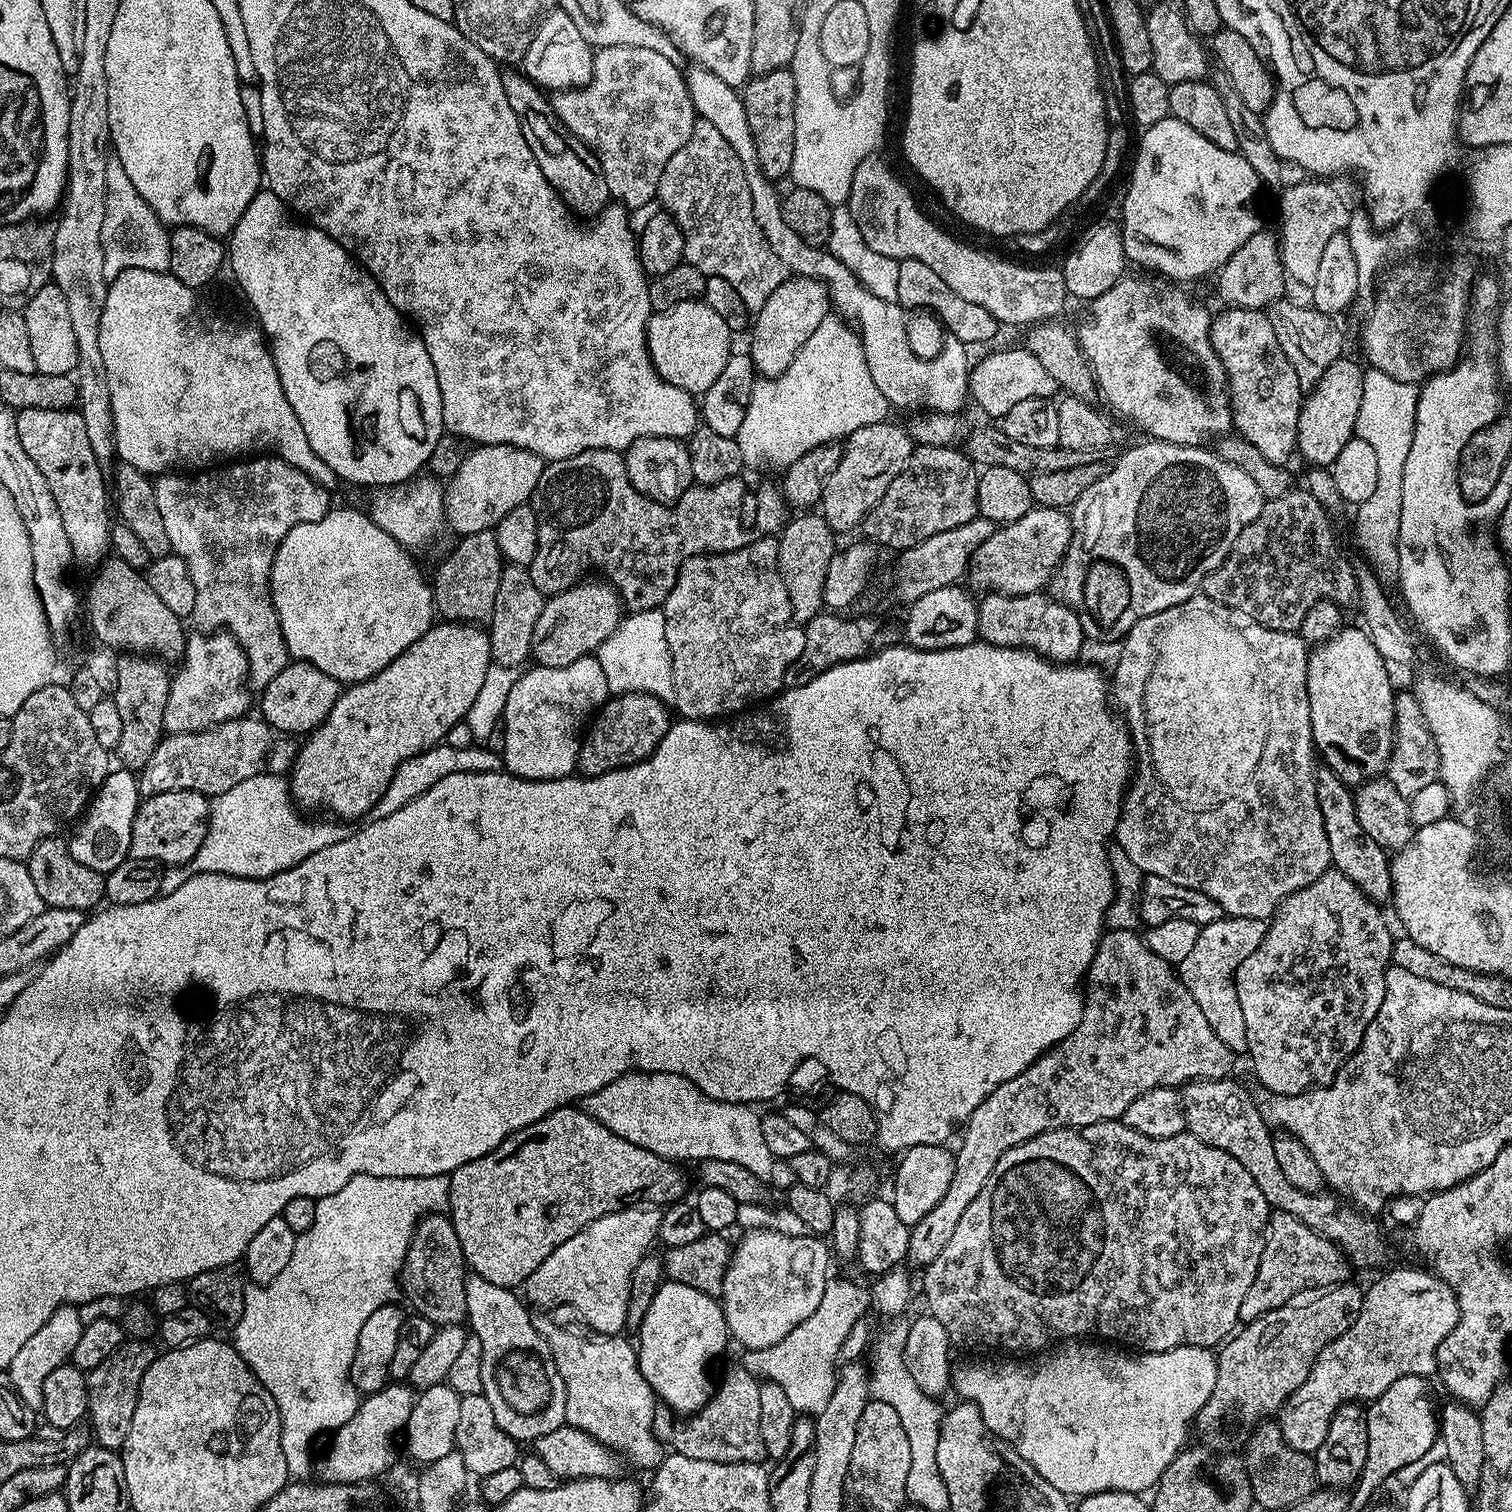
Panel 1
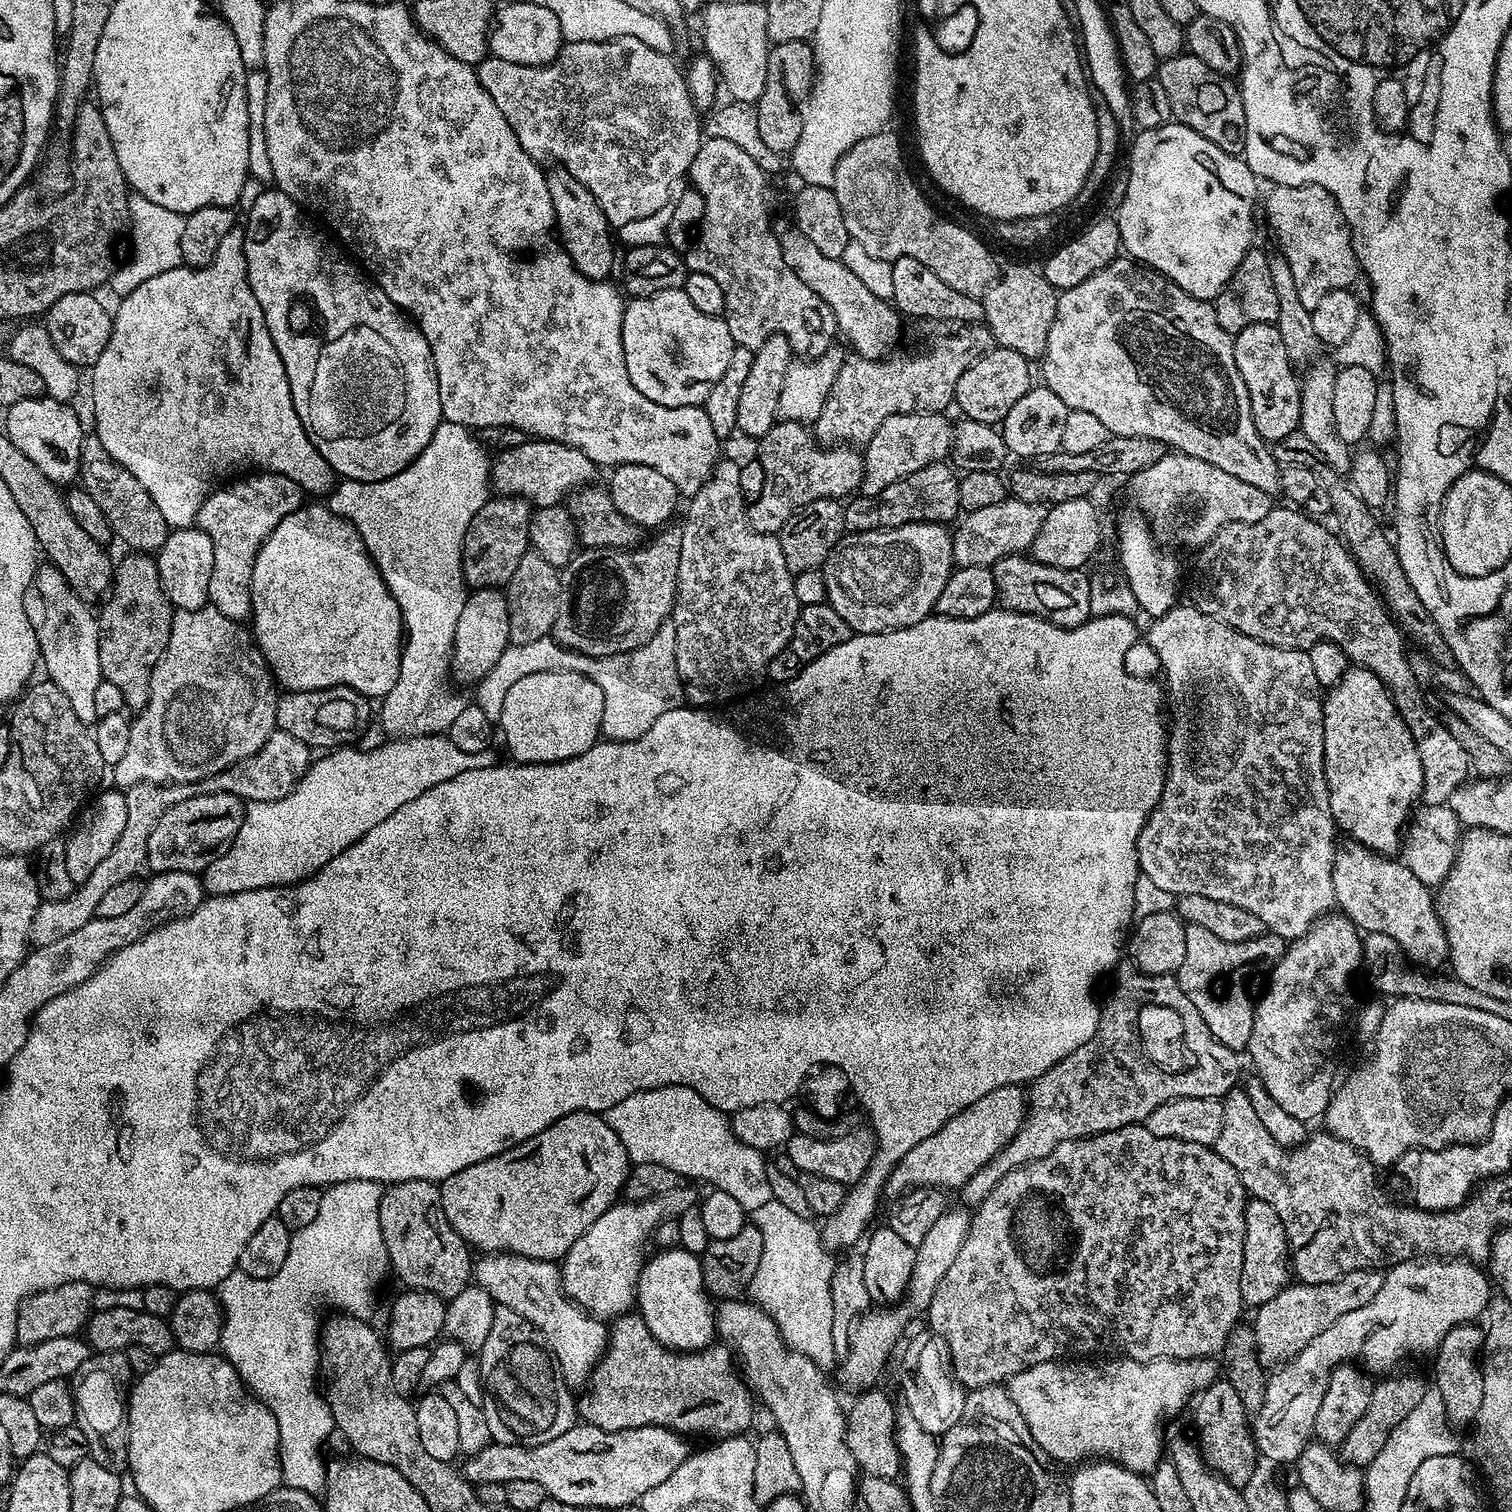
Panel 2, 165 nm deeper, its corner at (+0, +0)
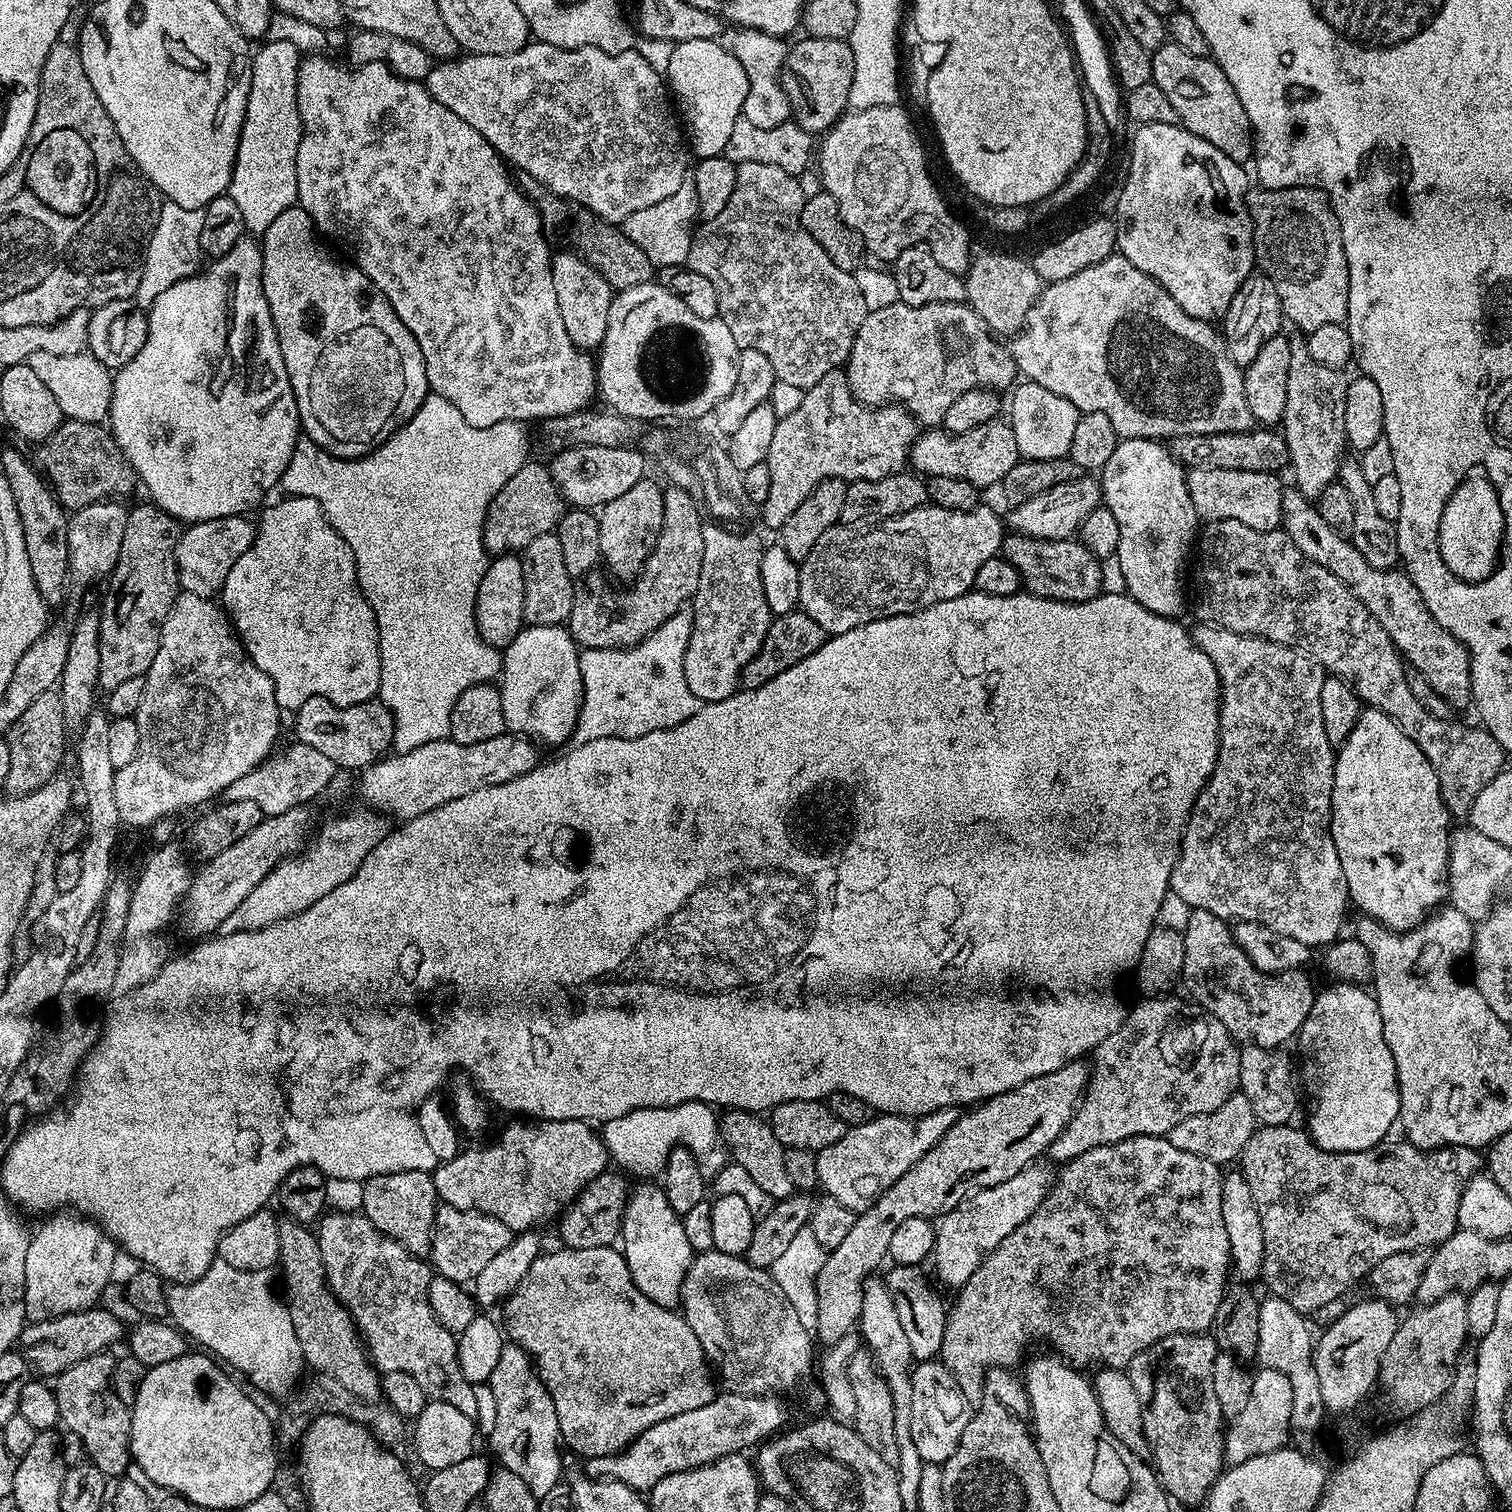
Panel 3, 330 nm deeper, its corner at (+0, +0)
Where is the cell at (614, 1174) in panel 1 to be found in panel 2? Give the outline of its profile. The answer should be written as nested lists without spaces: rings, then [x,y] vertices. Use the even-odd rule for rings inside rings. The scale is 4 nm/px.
[[[575,1112],[566,1114],[566,1118],[558,1118],[558,1122],[554,1122],[546,1130],[534,1134],[534,1138],[526,1138],[526,1142],[522,1142],[502,1154],[491,1156],[482,1162],[474,1162],[474,1166],[466,1166],[466,1170],[458,1170],[458,1174],[450,1174],[450,1178],[446,1178],[440,1184],[442,1210],[446,1214],[446,1218],[450,1218],[450,1226],[454,1226],[454,1230],[463,1238],[465,1244],[473,1249],[481,1248],[479,1250],[481,1253],[511,1252],[513,1256],[560,1262],[570,1250],[570,1246],[574,1246],[574,1242],[578,1242],[578,1238],[582,1238],[582,1234],[586,1234],[586,1230],[590,1226],[594,1226],[594,1222],[598,1222],[598,1218],[602,1218],[602,1214],[606,1214],[606,1210],[610,1210],[612,1205],[621,1199],[629,1171],[630,1159],[626,1146],[619,1140],[618,1134],[614,1130],[610,1130],[603,1115],[599,1112]]]

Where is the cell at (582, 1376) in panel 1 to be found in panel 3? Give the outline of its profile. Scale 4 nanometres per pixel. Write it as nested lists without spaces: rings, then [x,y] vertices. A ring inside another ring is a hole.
[[[441,1203],[436,1210],[436,1227],[432,1233],[430,1260],[439,1275],[467,1285],[475,1281],[478,1274],[482,1274],[482,1266],[486,1266],[486,1262],[490,1262],[494,1254],[510,1246],[513,1237],[513,1232],[496,1216],[458,1210],[454,1206]]]

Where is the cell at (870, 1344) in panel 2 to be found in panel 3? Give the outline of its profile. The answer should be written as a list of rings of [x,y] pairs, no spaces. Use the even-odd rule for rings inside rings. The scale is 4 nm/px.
[[[1033,1162],[1014,1174],[1014,1178],[1006,1178],[1006,1182],[998,1186],[980,1188],[973,1192],[958,1206],[954,1206],[954,1210],[939,1217],[934,1261],[936,1260],[935,1279],[941,1285],[944,1283],[951,1290],[959,1290],[970,1278],[970,1274],[978,1270],[980,1263],[1001,1242],[1010,1238],[1010,1234],[1014,1234],[1014,1230],[1022,1226],[1022,1222],[1026,1222],[1034,1210],[1038,1210],[1054,1179],[1053,1169],[1050,1170],[1047,1166],[1049,1167],[1044,1162]]]

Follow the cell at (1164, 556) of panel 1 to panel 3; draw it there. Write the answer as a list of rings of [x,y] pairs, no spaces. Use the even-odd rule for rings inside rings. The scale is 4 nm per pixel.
[[[1194,468],[1187,473],[1186,479],[1190,490],[1190,502],[1194,502],[1194,510],[1201,521],[1237,520],[1259,532],[1274,532],[1281,527],[1282,494],[1284,488],[1280,484],[1281,477],[1271,472],[1255,472],[1254,470],[1206,470]]]

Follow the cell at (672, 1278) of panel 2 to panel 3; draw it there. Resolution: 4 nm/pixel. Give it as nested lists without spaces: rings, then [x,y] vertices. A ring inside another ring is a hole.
[[[659,1183],[640,1184],[637,1188],[635,1185],[631,1191],[624,1211],[622,1251],[630,1266],[634,1286],[638,1286],[650,1302],[658,1302],[658,1306],[671,1309],[681,1303],[682,1282],[690,1270],[694,1253],[686,1238],[686,1230],[682,1230],[682,1218],[670,1206]]]

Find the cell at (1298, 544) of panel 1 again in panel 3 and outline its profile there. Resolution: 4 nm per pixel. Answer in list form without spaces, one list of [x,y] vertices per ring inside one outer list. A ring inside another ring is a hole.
[[[1237,520],[1207,521],[1198,536],[1198,556],[1199,552],[1200,565],[1196,568],[1196,616],[1200,624],[1214,624],[1217,628],[1225,628],[1238,633],[1240,636],[1257,636],[1287,648],[1303,650],[1313,660],[1318,661],[1331,675],[1346,681],[1367,707],[1382,710],[1382,714],[1394,718],[1394,722],[1398,722],[1398,726],[1402,726],[1402,730],[1406,730],[1406,735],[1416,743],[1418,750],[1422,750],[1422,754],[1426,754],[1426,762],[1430,762],[1430,766],[1434,766],[1434,774],[1438,774],[1438,786],[1442,794],[1442,802],[1448,807],[1448,811],[1453,817],[1467,817],[1471,813],[1474,798],[1478,798],[1478,794],[1482,794],[1482,786],[1486,786],[1486,782],[1493,780],[1506,767],[1506,757],[1502,746],[1488,733],[1487,728],[1483,726],[1471,728],[1468,724],[1456,724],[1455,719],[1434,718],[1434,714],[1430,714],[1430,710],[1426,710],[1426,706],[1422,706],[1422,702],[1418,702],[1418,698],[1414,698],[1414,693],[1410,690],[1410,682],[1406,682],[1406,661],[1394,646],[1390,634],[1386,634],[1386,630],[1382,630],[1382,626],[1374,618],[1374,614],[1370,614],[1370,610],[1366,610],[1366,606],[1362,606],[1362,602],[1358,602],[1356,595],[1342,581],[1334,578],[1334,574],[1330,574],[1330,570],[1318,566],[1318,562],[1306,558],[1306,554],[1302,554],[1302,550],[1298,550],[1298,546],[1294,546],[1294,542],[1284,531],[1259,532]]]

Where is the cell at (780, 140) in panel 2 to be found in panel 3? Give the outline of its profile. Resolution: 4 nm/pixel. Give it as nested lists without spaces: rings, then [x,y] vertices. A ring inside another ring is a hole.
[[[805,35],[789,47],[787,71],[796,79],[796,89],[791,89],[791,119],[802,130],[811,134],[823,134],[844,115],[848,108],[850,86],[854,82],[856,55],[848,40],[814,38]]]

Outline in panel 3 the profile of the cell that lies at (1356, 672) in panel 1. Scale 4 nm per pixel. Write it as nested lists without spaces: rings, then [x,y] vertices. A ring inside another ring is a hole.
[[[1365,707],[1361,711],[1358,722],[1354,722],[1354,730],[1350,730],[1350,738],[1339,745],[1334,766],[1334,786],[1332,787],[1332,837],[1334,850],[1338,850],[1338,862],[1342,862],[1342,874],[1346,874],[1348,899],[1361,909],[1363,915],[1371,916],[1373,920],[1391,928],[1393,932],[1409,932],[1418,927],[1430,913],[1441,907],[1448,900],[1448,841],[1450,839],[1450,813],[1442,802],[1442,794],[1438,786],[1438,774],[1434,774],[1434,766],[1426,762],[1426,754],[1418,750],[1418,746],[1406,735],[1406,730],[1394,722],[1382,710]]]

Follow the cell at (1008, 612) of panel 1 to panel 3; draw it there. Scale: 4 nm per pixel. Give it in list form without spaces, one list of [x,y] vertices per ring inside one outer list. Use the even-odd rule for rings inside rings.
[[[1009,531],[1000,545],[999,555],[1018,570],[1021,585],[1033,596],[1077,604],[1101,595],[1100,583],[1104,580],[1101,557],[1095,556],[1079,539],[1047,540]]]

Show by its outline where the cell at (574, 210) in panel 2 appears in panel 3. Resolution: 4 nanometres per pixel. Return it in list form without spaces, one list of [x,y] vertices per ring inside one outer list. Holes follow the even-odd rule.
[[[560,250],[552,257],[552,277],[554,295],[558,298],[558,310],[562,313],[562,322],[566,325],[566,334],[576,348],[585,350],[599,349],[606,338],[606,322],[610,318],[610,306],[614,289],[590,262],[586,262],[574,250]]]

